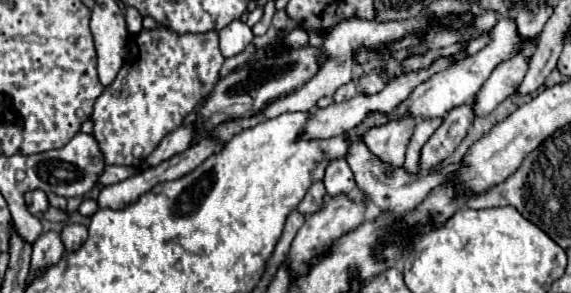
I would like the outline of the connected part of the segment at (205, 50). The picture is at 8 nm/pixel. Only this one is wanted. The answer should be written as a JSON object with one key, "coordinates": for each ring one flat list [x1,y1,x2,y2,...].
{"coordinates":[[161,26,131,36,123,68,95,100,89,118,93,120,93,136,105,164,135,164,131,148,137,144,143,146,145,156,149,156,163,136,179,128,193,108,213,90,223,60,215,30,205,34,177,34]]}

